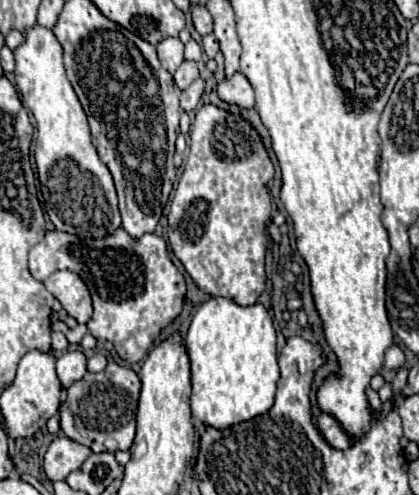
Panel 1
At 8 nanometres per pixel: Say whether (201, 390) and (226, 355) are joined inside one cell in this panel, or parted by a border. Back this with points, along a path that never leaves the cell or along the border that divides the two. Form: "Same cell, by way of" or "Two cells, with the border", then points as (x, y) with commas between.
Same cell, by way of (212, 386)

